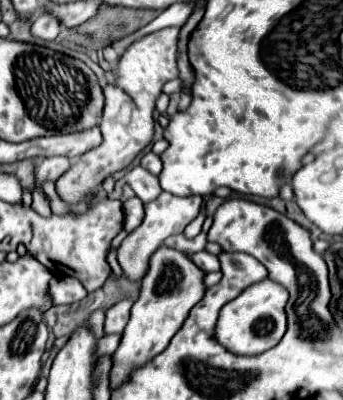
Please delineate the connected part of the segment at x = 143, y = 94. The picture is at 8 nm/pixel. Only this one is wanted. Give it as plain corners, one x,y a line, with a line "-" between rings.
165,28
159,32
153,32
137,42
133,42
127,52
121,56
117,64
117,84
107,86
103,90
105,106
103,106
103,118
101,118
101,132
103,132
103,144
99,148
93,148
91,152
85,152
77,162
73,162
71,170
61,176
59,182
55,182
57,194
67,204
77,204
87,194
95,192
97,186
111,176
117,170
123,170
127,164
133,162
133,158
153,142
153,112
155,112
155,100
163,90
163,84
177,78
177,38
179,28

